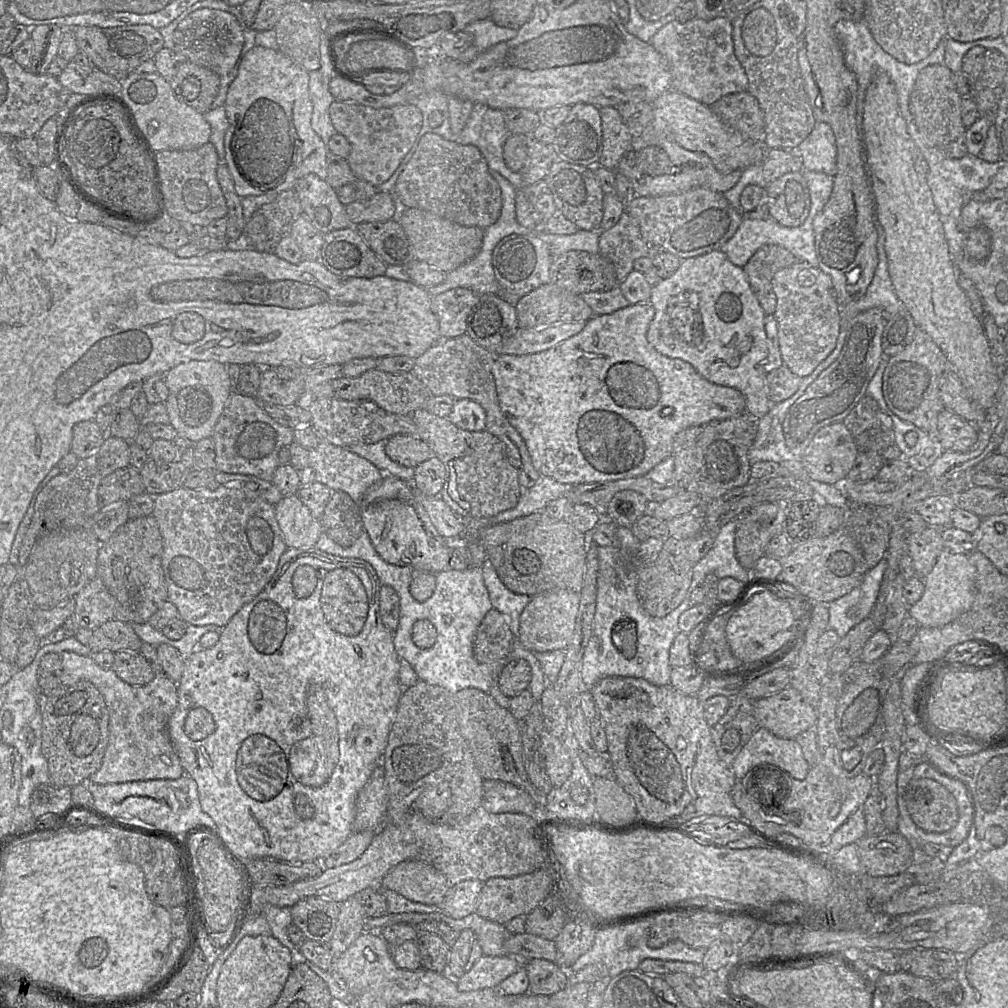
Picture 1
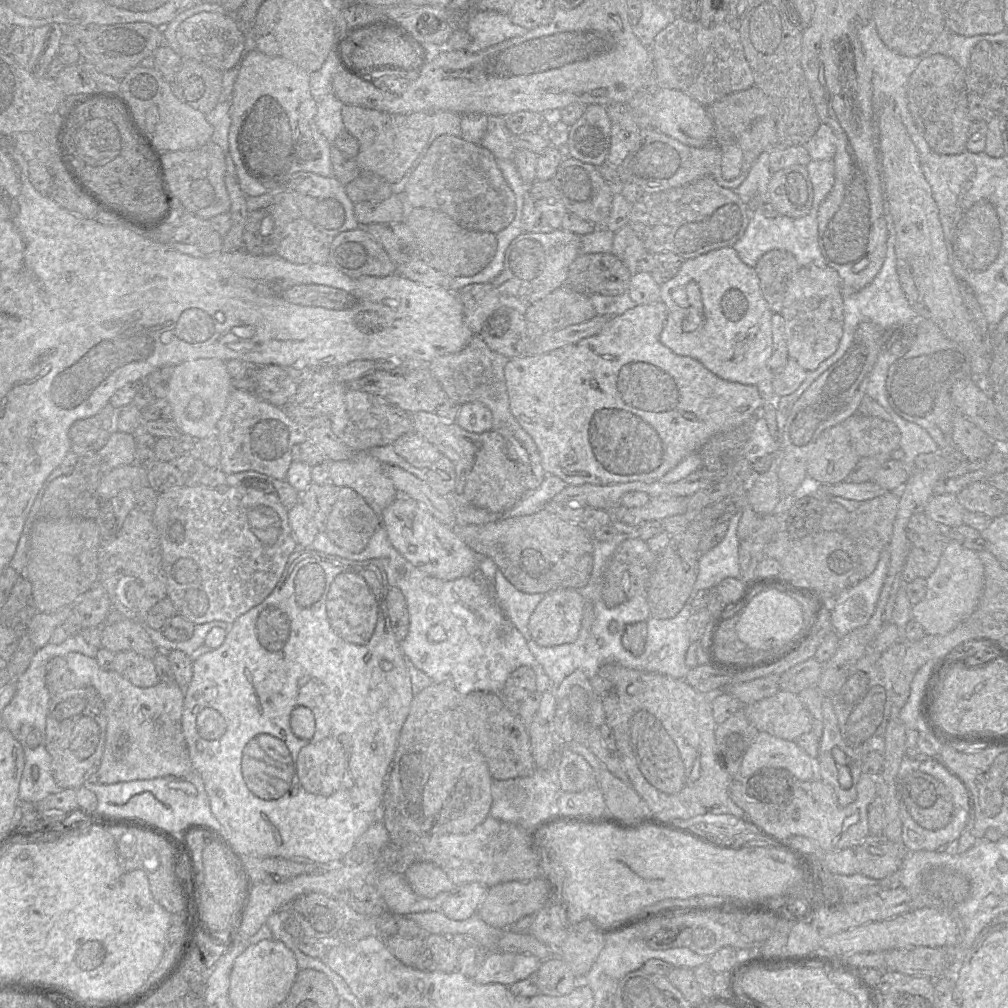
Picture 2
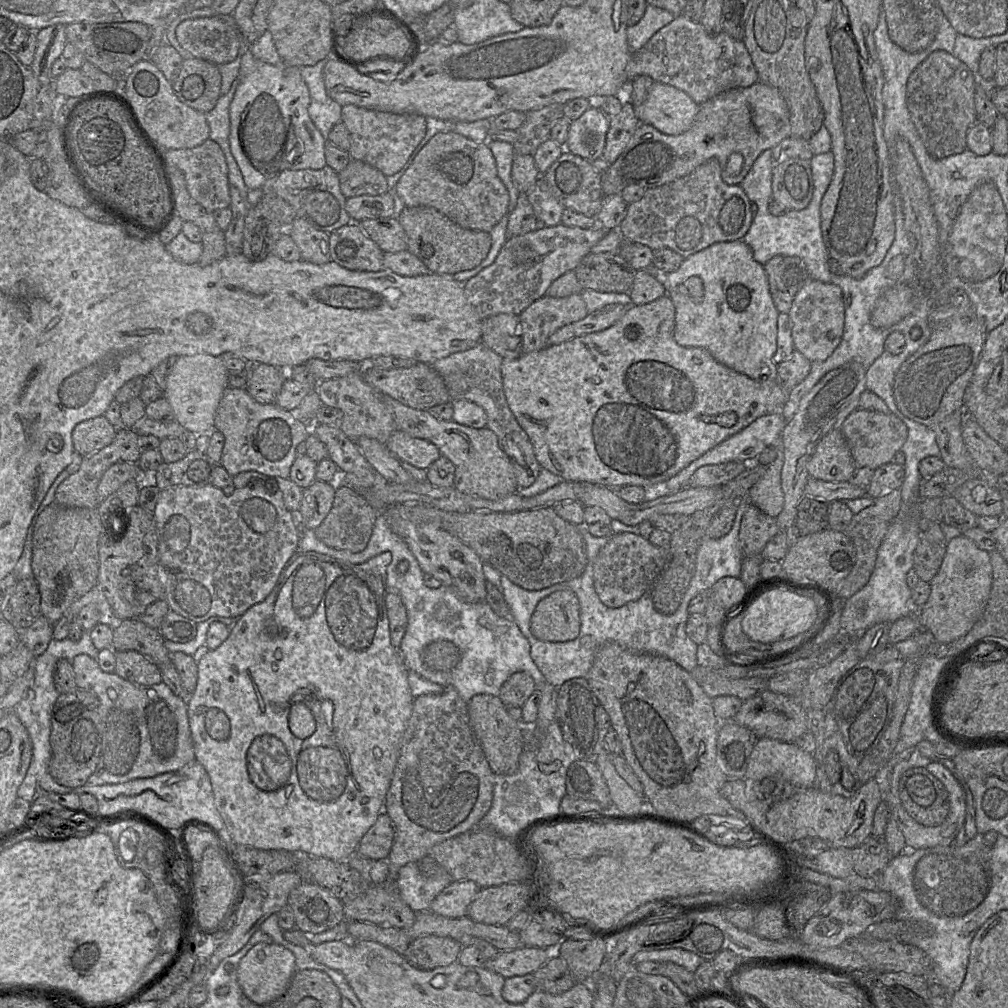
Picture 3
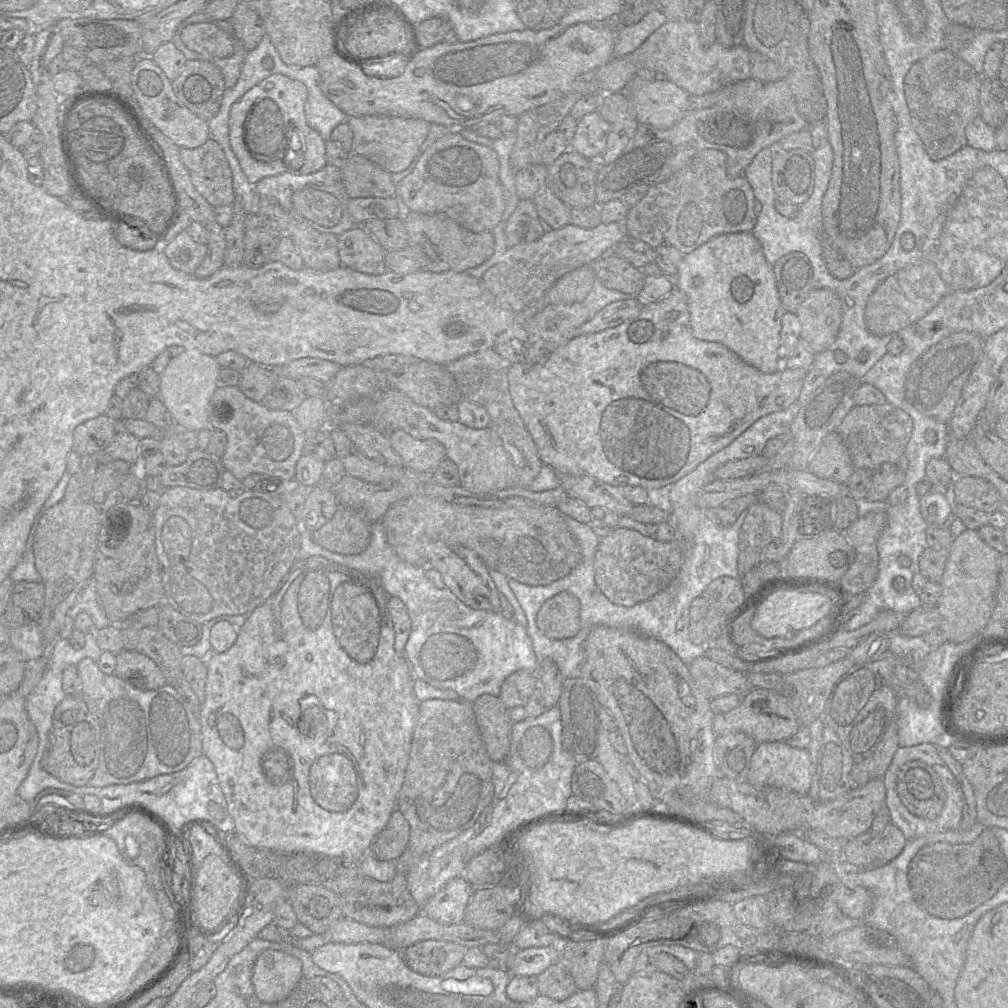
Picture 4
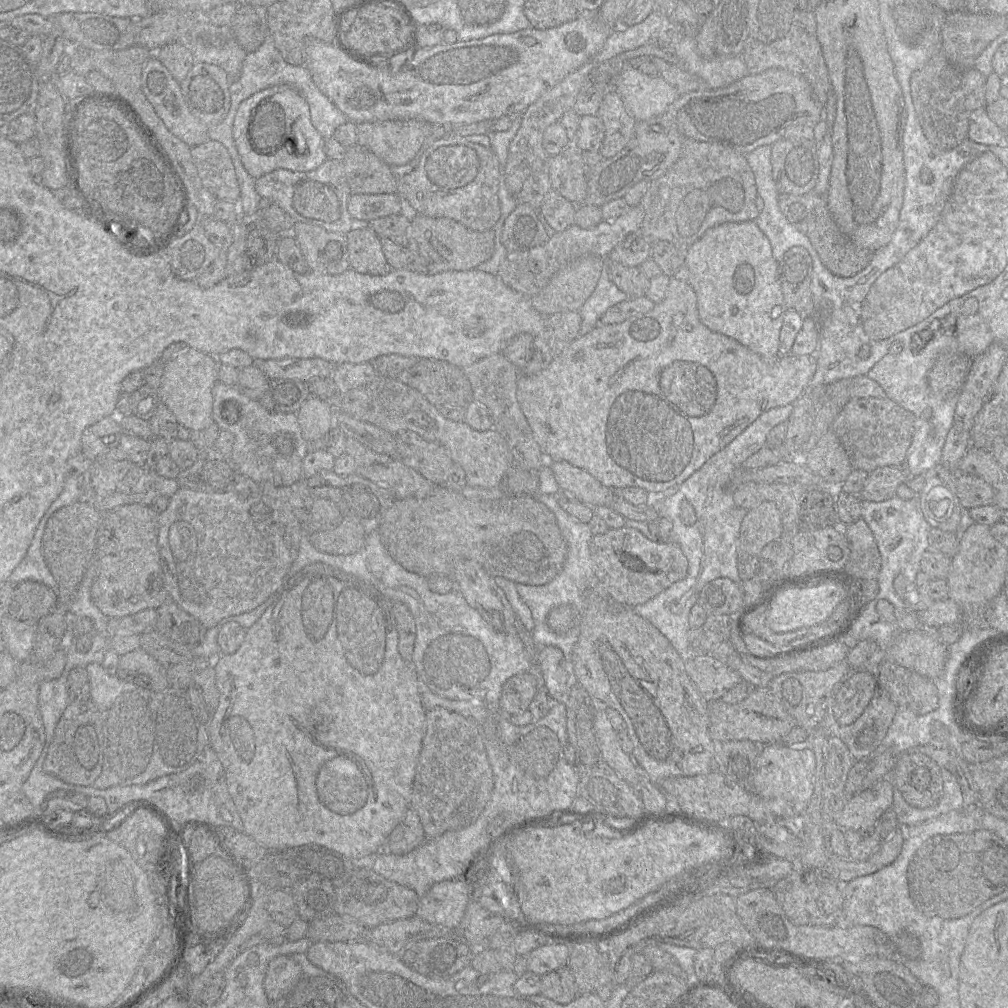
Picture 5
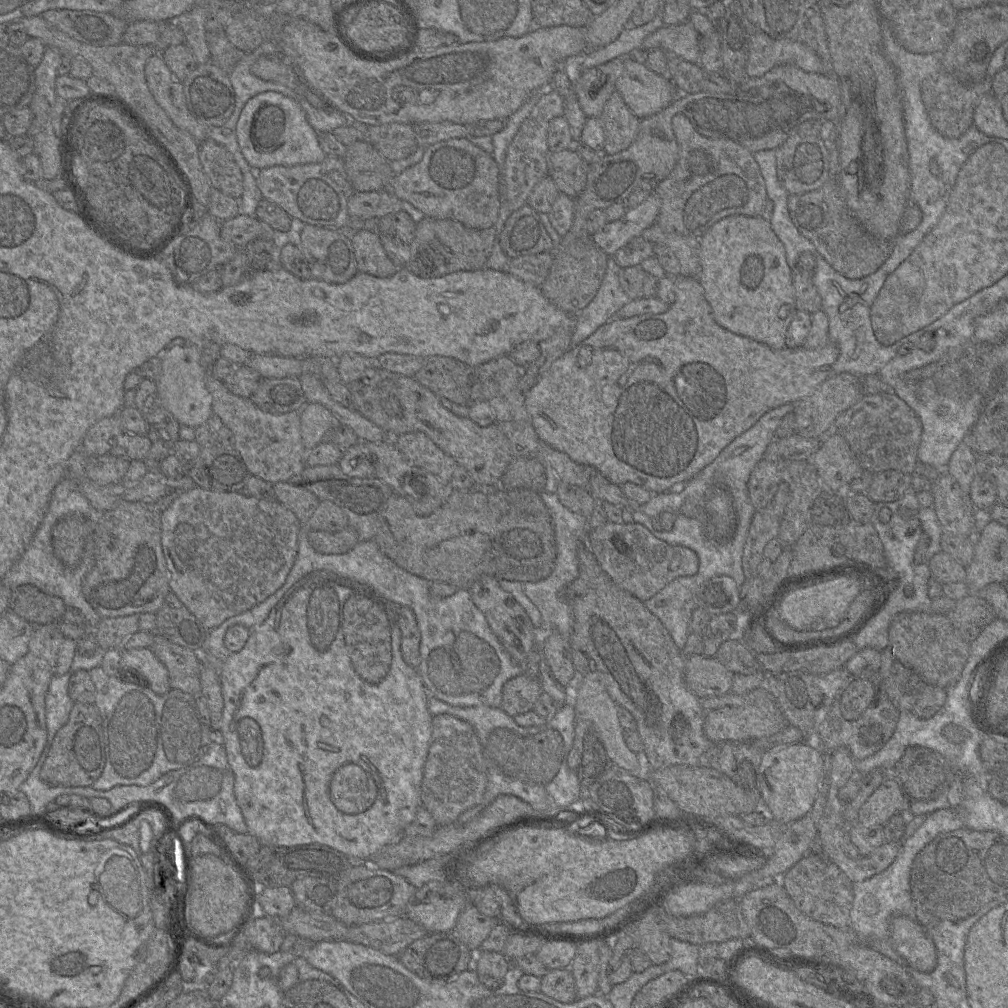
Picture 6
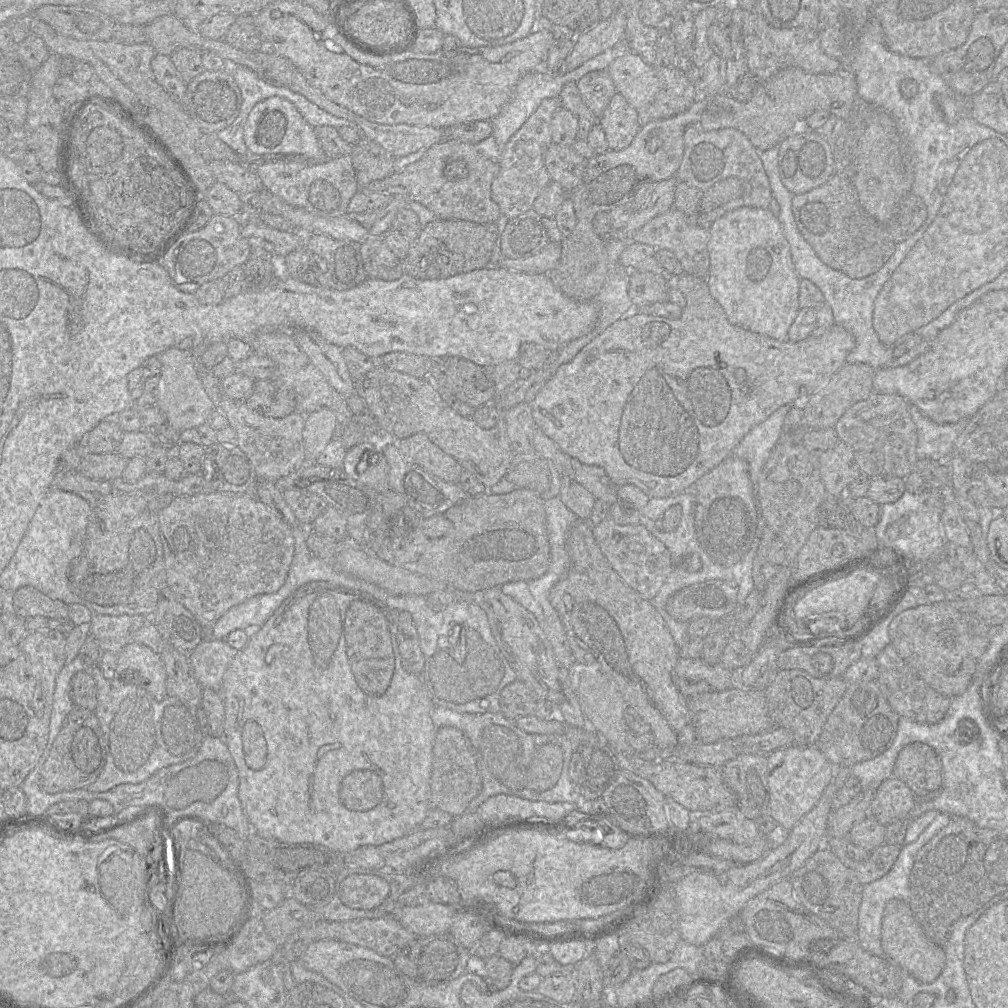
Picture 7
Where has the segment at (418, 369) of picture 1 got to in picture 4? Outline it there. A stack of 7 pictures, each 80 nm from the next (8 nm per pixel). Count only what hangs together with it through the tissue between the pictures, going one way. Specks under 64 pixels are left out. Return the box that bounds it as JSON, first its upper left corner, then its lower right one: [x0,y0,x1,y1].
[446,348,543,488]

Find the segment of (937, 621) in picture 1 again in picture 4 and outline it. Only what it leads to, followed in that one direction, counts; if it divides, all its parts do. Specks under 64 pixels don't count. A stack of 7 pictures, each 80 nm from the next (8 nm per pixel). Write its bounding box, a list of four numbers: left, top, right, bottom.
[936,529,1001,643]

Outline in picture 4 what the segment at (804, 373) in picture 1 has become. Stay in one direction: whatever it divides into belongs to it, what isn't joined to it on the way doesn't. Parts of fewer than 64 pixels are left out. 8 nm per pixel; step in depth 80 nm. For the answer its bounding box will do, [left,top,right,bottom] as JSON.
[795,288,842,354]

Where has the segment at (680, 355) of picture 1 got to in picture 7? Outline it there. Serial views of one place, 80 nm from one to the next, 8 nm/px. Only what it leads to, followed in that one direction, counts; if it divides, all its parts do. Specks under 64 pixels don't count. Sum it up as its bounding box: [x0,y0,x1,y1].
[705,208,800,342]

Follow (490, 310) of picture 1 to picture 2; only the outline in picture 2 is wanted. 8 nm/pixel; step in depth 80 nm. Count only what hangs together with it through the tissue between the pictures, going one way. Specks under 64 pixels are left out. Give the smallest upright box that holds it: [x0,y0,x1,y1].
[478,306,525,358]

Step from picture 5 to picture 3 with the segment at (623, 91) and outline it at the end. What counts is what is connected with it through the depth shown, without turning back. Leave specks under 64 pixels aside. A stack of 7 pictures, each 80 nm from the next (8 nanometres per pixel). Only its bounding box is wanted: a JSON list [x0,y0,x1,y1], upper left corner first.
[634,82,699,135]

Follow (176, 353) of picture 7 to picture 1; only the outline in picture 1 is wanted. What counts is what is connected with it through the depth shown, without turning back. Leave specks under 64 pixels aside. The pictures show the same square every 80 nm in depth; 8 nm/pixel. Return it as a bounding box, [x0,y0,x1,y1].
[165,360,232,444]

